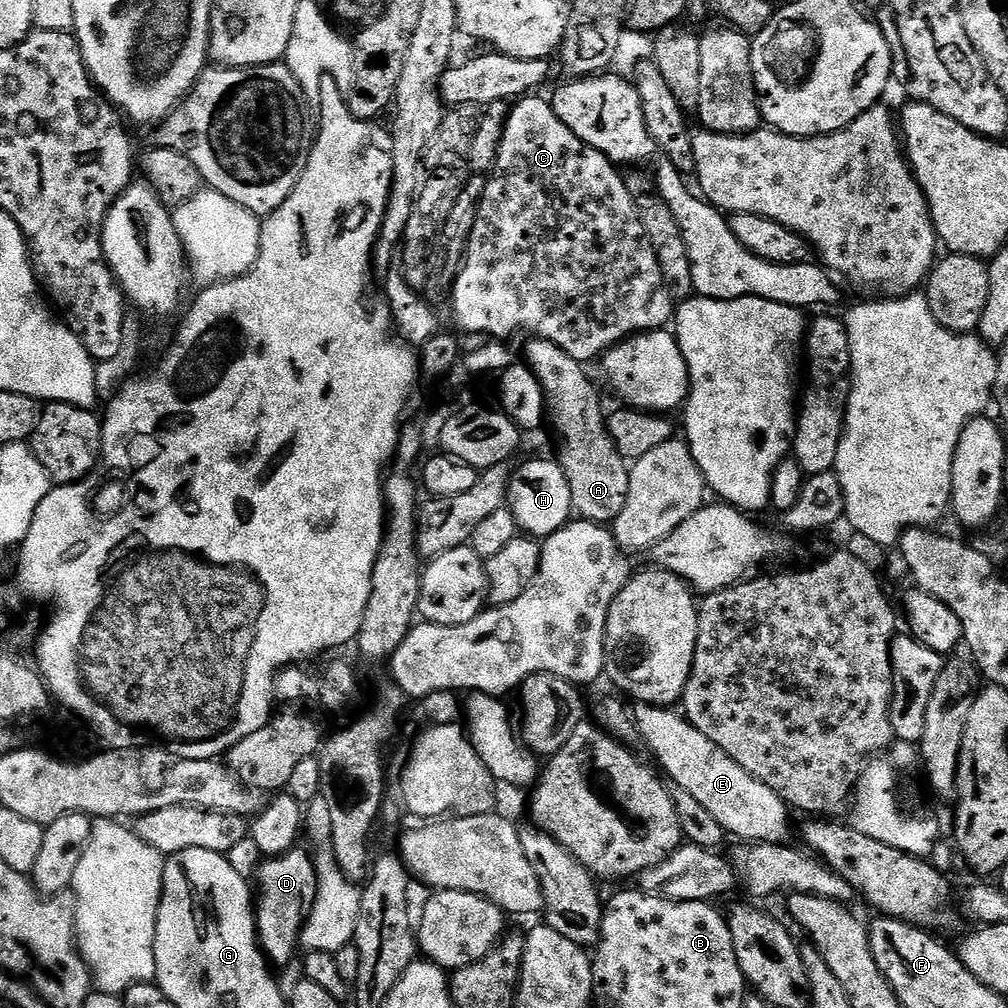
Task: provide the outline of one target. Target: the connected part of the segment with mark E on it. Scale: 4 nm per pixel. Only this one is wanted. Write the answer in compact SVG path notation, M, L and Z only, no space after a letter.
M640 702L635 707L634 719L639 739L642 744L644 740L645 746L656 755L655 763L662 772L664 767L663 775L675 787L686 790L690 798L696 799L729 837L737 836L740 842L789 843L788 831L792 828L788 821L790 809L781 796L770 790L770 786L758 782L758 778L742 770L730 754L716 748L714 742L710 742L710 738L706 738L706 734L697 730L679 711L657 708L652 702Z

